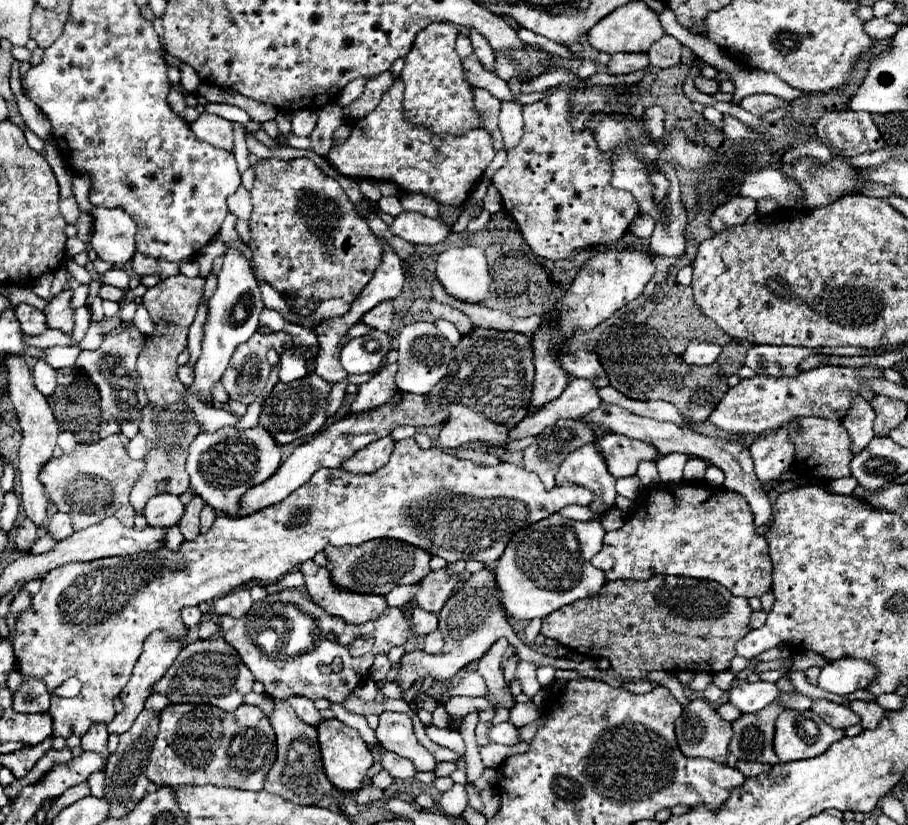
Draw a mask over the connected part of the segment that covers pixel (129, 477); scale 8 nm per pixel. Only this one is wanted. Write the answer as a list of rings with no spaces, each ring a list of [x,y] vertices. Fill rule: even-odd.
[[[112,434],[96,444],[80,444],[74,452],[64,454],[60,458],[52,458],[44,464],[40,472],[40,482],[46,488],[48,498],[56,504],[60,512],[72,514],[74,530],[84,530],[96,520],[104,520],[108,516],[116,516],[124,526],[134,526],[134,508],[130,504],[130,492],[144,472],[146,462],[134,460],[124,454],[122,442],[118,434]],[[56,464],[64,464],[56,470]]]

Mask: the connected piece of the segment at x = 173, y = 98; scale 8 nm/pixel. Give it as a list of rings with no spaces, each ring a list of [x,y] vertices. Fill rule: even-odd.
[[[172,90],[170,96],[168,96],[168,102],[170,102],[170,108],[172,108],[178,116],[184,116],[184,112],[186,112],[186,100],[184,100],[184,94],[182,94],[182,92]]]

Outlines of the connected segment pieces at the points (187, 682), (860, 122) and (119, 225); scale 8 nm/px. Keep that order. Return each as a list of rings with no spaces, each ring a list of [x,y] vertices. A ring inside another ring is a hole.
[[[224,638],[196,640],[188,644],[180,652],[172,668],[158,682],[152,684],[152,694],[154,692],[164,694],[170,700],[170,704],[214,704],[230,712],[242,704],[244,696],[254,686],[252,672],[248,672],[238,652]],[[172,668],[178,670],[174,676],[172,676]]]
[[[825,112],[816,124],[816,136],[828,144],[834,154],[858,156],[886,146],[868,112]]]
[[[94,208],[94,234],[92,234],[92,248],[96,250],[98,258],[114,264],[116,268],[126,266],[132,262],[136,246],[136,222],[120,208]]]

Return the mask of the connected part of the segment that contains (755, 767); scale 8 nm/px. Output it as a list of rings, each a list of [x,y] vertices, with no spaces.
[[[738,762],[738,770],[744,776],[758,776],[762,772],[768,772],[772,766],[764,764],[764,762]]]

